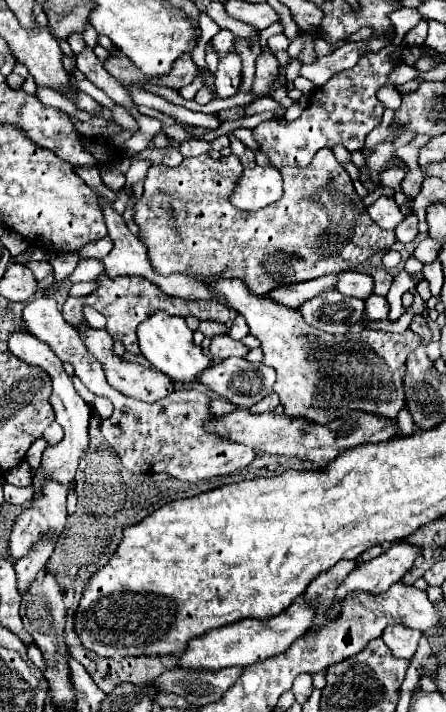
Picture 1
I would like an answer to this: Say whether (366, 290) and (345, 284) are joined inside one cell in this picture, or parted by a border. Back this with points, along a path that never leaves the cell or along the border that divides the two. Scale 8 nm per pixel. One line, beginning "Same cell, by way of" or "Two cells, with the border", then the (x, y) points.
Same cell, by way of (355, 291)

